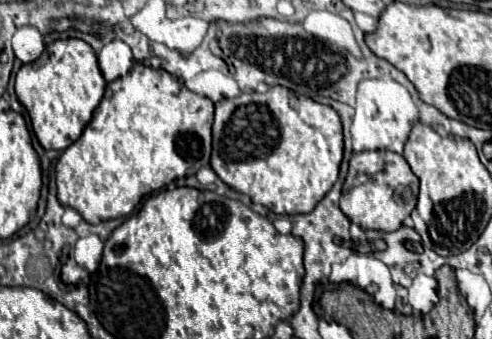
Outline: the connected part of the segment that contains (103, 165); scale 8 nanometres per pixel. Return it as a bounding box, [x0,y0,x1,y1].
[55,63,213,223]

